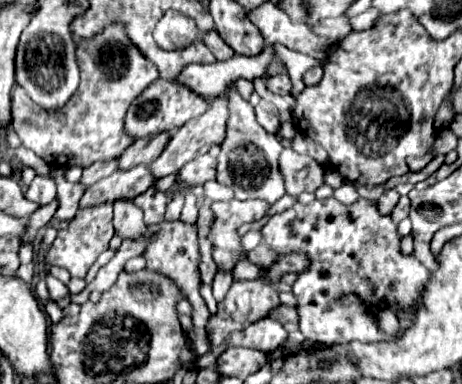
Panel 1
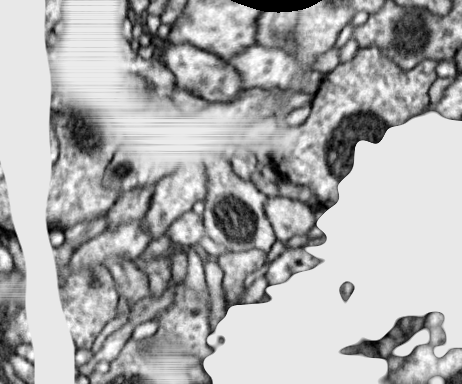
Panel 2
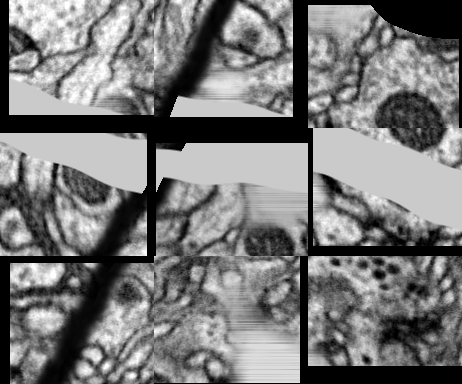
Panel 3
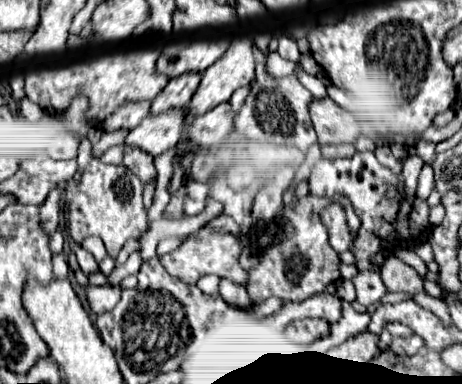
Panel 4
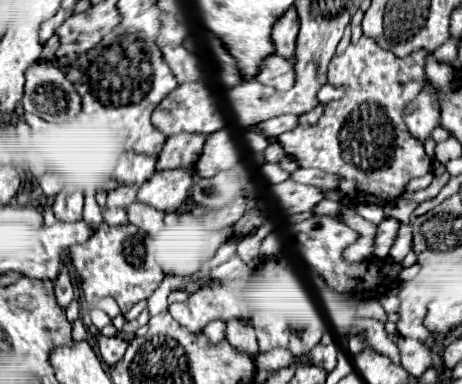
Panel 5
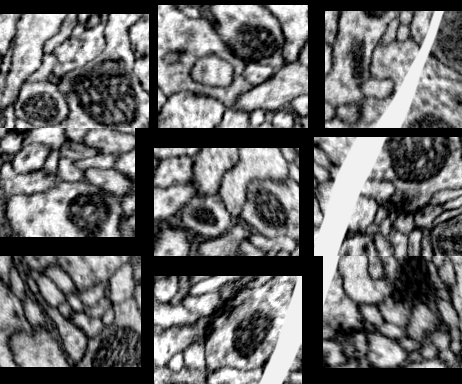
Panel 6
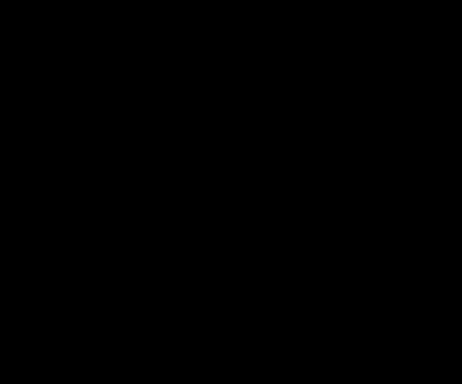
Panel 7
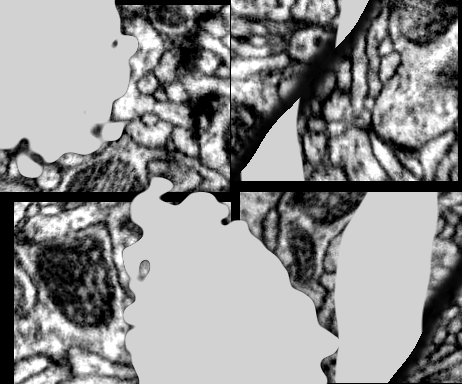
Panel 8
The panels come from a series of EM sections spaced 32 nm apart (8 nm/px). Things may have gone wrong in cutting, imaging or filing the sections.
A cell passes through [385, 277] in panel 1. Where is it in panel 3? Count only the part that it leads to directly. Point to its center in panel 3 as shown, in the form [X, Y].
[399, 302]

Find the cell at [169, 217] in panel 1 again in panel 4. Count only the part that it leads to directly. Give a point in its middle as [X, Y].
[203, 167]

